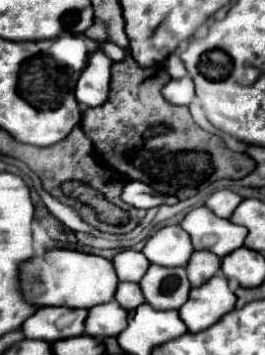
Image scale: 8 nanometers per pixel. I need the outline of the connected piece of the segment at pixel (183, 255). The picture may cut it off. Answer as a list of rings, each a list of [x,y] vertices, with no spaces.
[[[180,225],[158,229],[142,249],[150,263],[158,263],[162,267],[184,267],[192,251],[190,235]]]

